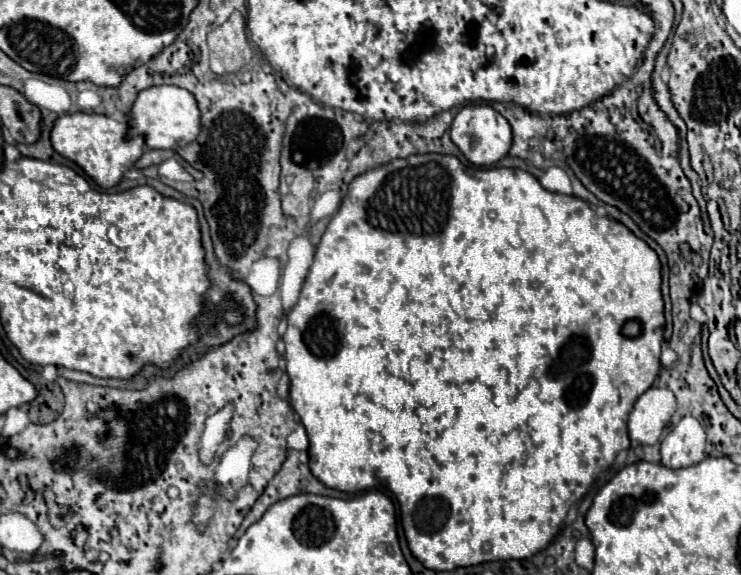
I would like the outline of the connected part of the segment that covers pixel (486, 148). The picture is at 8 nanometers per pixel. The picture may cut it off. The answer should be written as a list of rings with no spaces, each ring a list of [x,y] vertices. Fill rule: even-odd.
[[[470,104],[470,106],[464,106],[454,116],[454,122],[452,122],[452,128],[450,128],[450,138],[464,152],[464,156],[472,164],[492,166],[502,156],[508,154],[508,150],[512,146],[512,128],[508,124],[508,120],[500,112],[496,112],[492,106],[488,106],[488,104]],[[472,138],[476,140],[474,144],[472,144]]]

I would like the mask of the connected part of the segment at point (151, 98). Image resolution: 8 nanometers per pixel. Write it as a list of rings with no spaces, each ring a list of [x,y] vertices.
[[[154,86],[142,90],[132,106],[130,116],[130,134],[146,136],[146,144],[150,148],[178,150],[188,146],[200,134],[200,108],[196,98],[180,86]]]

